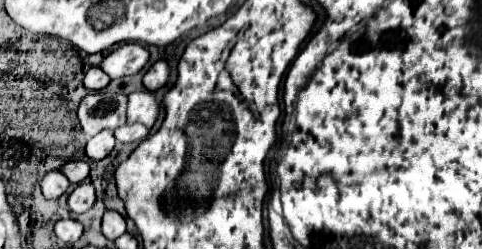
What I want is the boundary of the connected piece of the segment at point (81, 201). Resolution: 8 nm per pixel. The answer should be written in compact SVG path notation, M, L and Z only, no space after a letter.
M81 182L69 194L69 206L73 212L85 212L95 204L95 188L89 182Z

